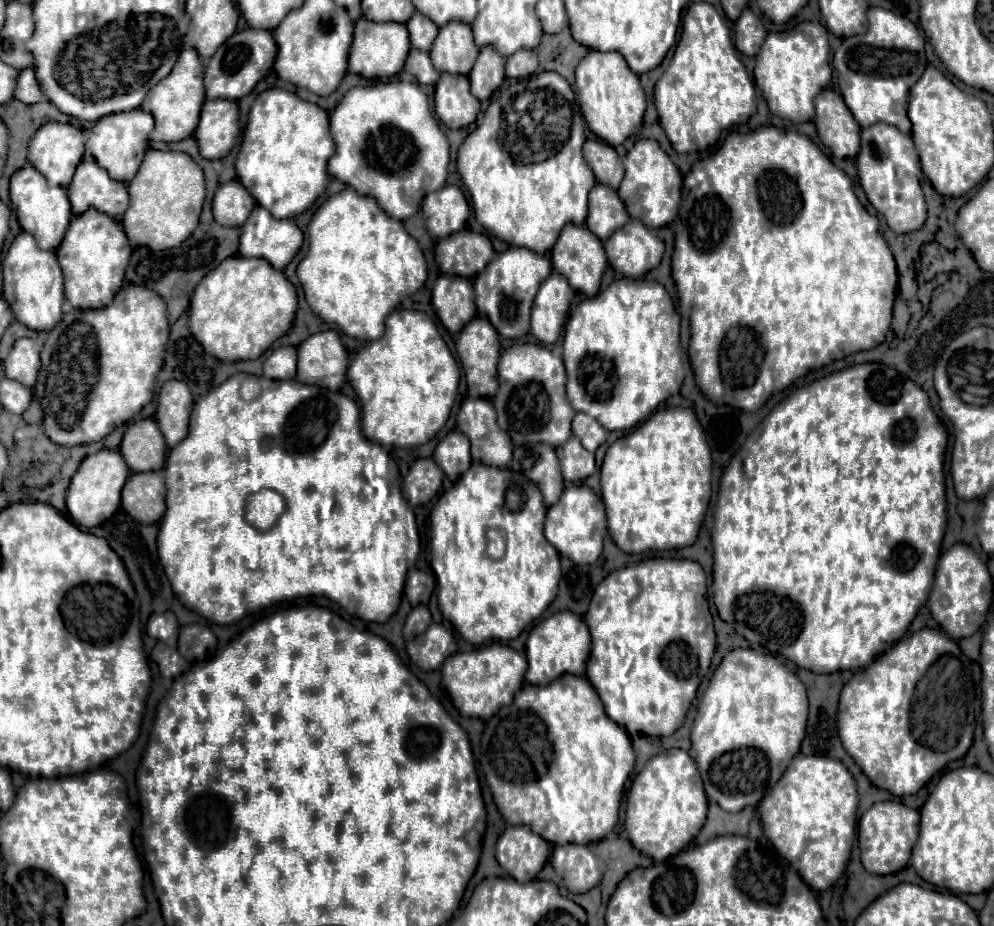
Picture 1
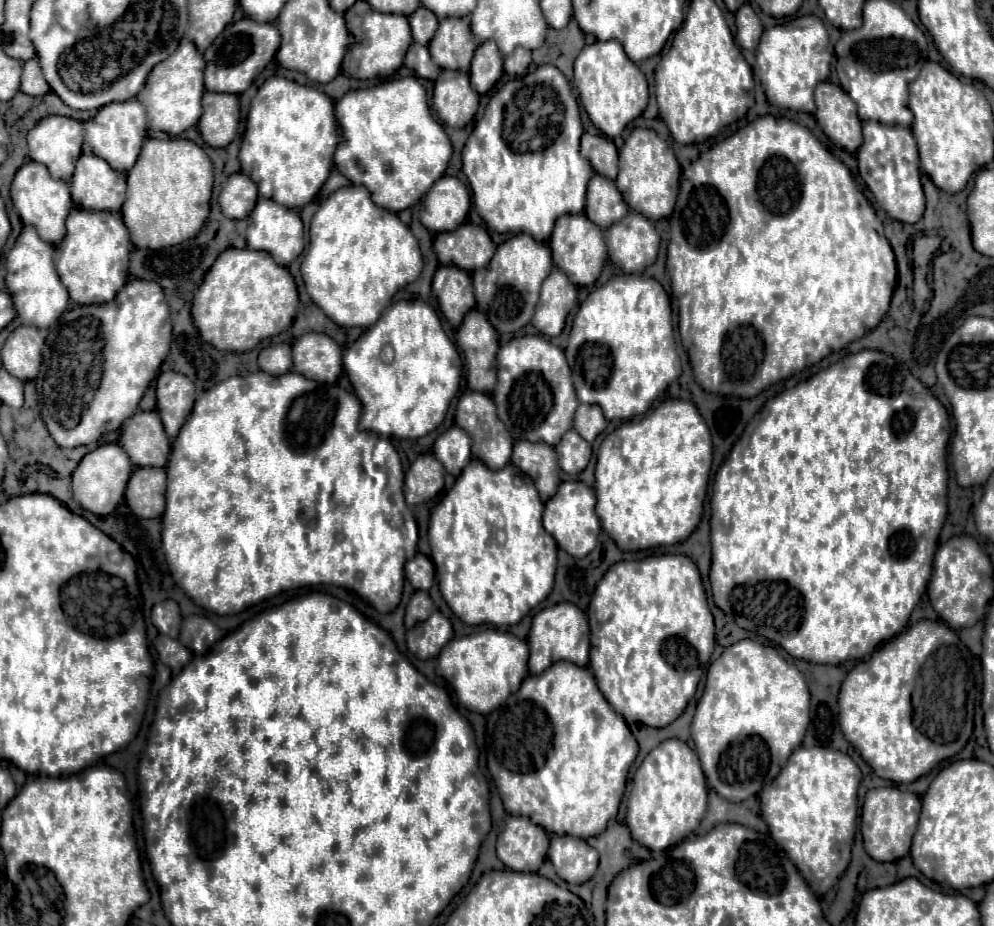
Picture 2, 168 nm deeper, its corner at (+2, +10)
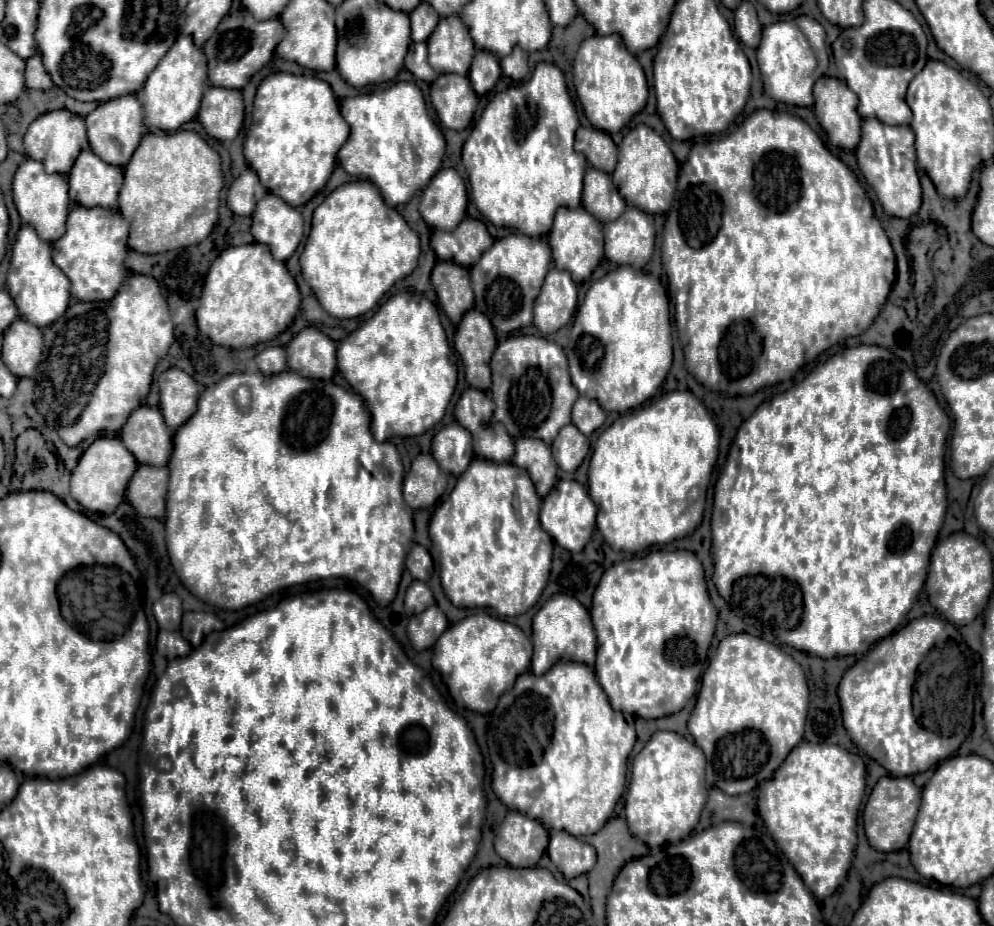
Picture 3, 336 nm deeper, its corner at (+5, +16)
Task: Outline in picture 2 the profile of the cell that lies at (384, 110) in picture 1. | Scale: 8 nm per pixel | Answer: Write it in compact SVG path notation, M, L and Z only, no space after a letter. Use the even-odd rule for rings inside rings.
M414 76L350 90L336 102L334 114L342 136L334 152L336 168L352 184L364 184L372 200L390 212L414 206L450 162L450 140L432 118L426 90ZM356 158L364 164L364 170L356 166Z

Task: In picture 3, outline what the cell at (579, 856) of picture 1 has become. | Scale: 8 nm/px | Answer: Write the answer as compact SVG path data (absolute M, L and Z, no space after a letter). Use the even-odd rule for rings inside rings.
M567 832L551 834L547 854L567 880L587 874L595 866L595 848Z

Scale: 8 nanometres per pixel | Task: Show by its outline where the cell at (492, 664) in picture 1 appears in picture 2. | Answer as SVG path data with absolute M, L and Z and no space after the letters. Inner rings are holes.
M496 628L474 632L464 638L450 640L438 658L440 674L450 682L458 704L480 714L492 712L512 692L516 692L528 674L528 644L512 634Z

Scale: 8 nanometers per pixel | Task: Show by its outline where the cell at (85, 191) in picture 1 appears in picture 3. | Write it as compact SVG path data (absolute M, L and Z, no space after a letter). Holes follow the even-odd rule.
M85 150L77 156L71 172L69 172L69 196L75 204L81 204L85 208L95 208L95 206L103 206L103 208L117 208L117 194L123 186L123 168L119 166L111 166L107 162L103 162L95 152Z

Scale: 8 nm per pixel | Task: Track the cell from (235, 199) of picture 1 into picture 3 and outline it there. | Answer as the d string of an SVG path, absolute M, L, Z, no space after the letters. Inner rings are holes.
M251 168L233 180L227 192L227 206L239 216L251 216L257 206L257 184L259 176Z

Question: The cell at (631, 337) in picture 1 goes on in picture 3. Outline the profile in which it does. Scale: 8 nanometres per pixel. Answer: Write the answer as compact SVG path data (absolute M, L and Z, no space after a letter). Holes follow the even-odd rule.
M619 266L605 278L597 280L585 294L571 328L567 348L571 380L581 396L589 396L607 412L627 412L653 398L671 368L671 326L669 326L669 300L661 282L641 270Z

